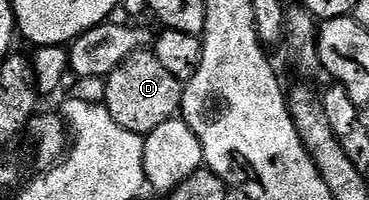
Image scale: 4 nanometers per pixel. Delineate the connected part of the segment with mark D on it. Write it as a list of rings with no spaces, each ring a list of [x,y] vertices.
[[[139,49],[127,56],[108,74],[103,84],[105,84],[103,105],[107,112],[111,112],[115,124],[119,124],[119,128],[127,128],[127,132],[146,136],[164,121],[178,117],[183,83],[175,76],[171,76],[171,72],[167,72],[167,68],[163,68],[163,64],[159,64],[157,57],[148,49]]]

